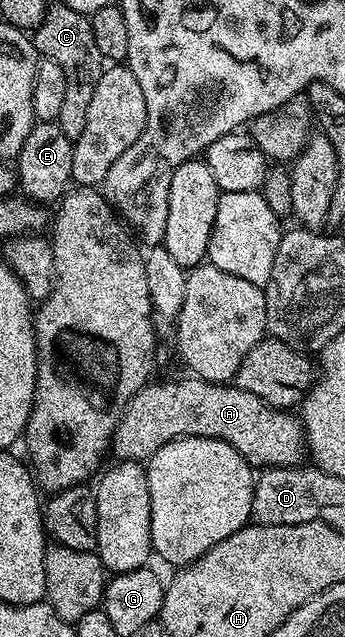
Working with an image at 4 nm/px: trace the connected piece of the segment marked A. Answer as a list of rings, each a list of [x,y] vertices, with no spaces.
[[[184,377],[178,382],[150,381],[126,404],[113,433],[111,450],[118,459],[147,460],[176,438],[214,438],[231,444],[254,468],[299,466],[306,461],[305,428],[296,413],[267,404],[235,384]]]

